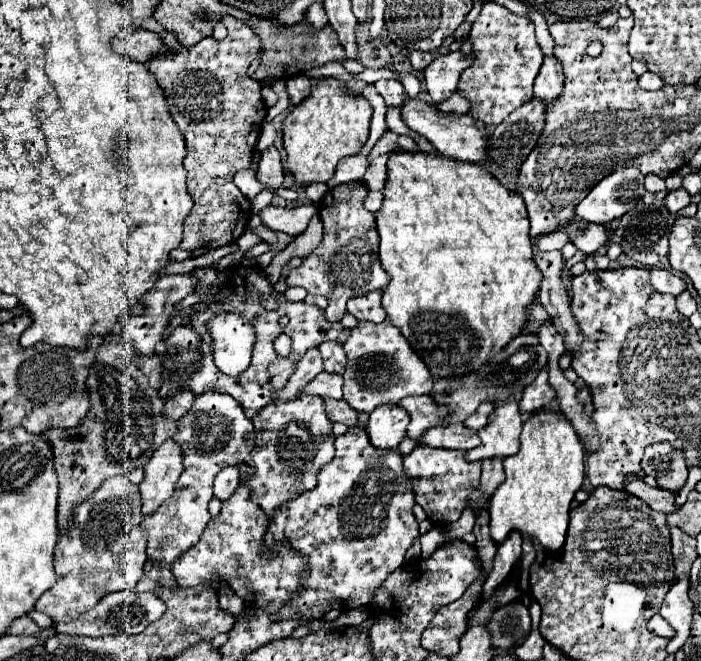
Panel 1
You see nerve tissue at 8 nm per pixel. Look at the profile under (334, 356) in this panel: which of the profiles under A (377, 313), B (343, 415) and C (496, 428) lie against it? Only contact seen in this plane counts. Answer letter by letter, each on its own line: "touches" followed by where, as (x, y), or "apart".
A: apart
B: apart
C: apart

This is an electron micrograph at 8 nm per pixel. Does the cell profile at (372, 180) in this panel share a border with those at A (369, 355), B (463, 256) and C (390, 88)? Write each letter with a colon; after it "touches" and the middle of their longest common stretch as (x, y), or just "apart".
A: apart
B: touches (386, 172)
C: apart

